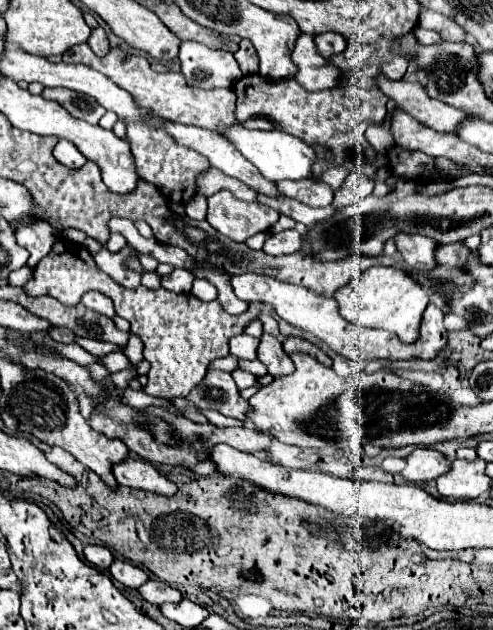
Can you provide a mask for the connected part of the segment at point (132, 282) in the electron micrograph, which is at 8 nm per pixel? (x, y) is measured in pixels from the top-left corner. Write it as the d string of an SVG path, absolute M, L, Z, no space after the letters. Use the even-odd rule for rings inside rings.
M128 245L118 254L112 254L112 252L108 252L108 248L102 248L94 256L94 260L116 284L120 284L124 288L138 288L140 286L140 276L138 274L130 274L130 270L126 270L123 265L133 255L138 255L138 252Z

